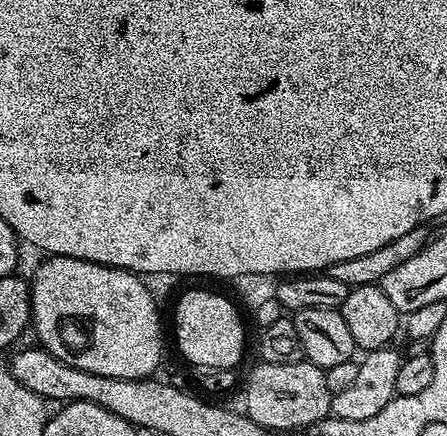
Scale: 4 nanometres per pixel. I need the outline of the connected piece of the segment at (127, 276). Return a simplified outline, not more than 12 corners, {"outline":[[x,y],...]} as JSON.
{"outline":[[49,256],[30,277],[50,355],[114,379],[160,365],[161,306],[130,269]]}

